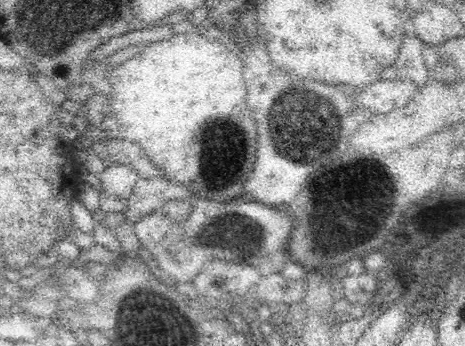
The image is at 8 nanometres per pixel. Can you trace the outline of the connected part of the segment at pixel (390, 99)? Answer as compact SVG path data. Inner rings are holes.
M396 78L393 81L380 80L369 84L362 90L362 106L374 108L374 114L390 112L402 104L406 105L420 91L414 80Z

